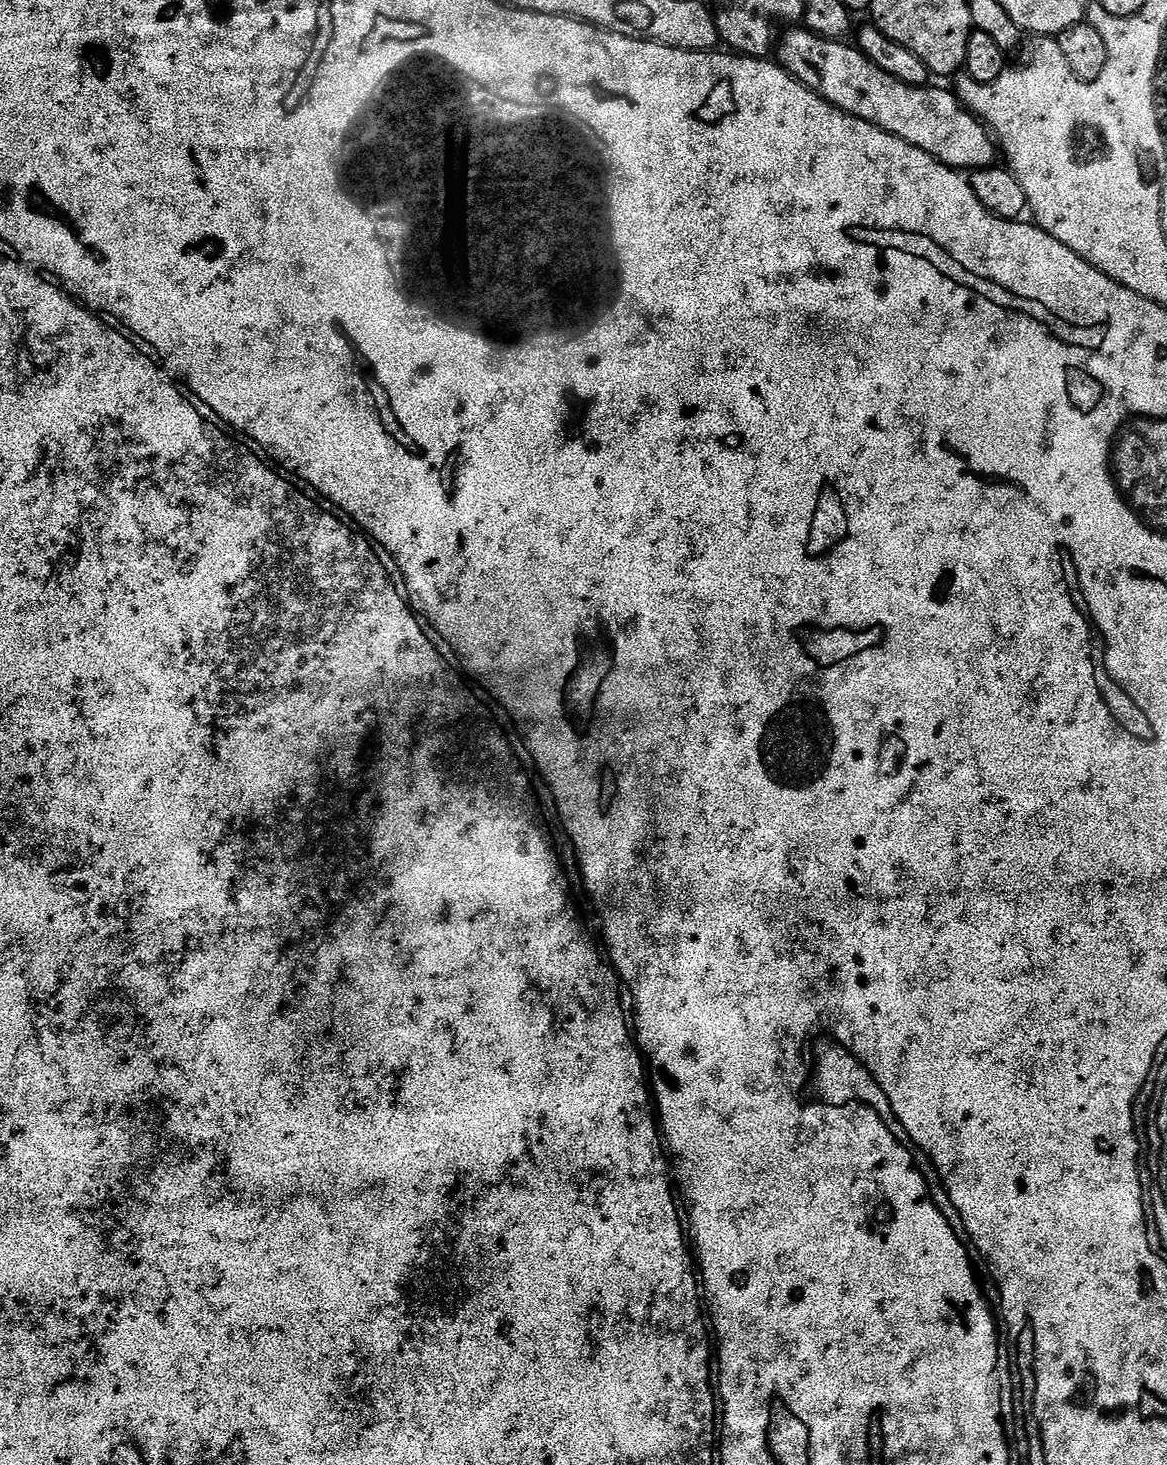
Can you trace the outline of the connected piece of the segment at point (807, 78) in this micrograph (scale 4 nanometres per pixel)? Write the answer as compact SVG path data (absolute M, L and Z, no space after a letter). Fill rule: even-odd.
M792 30L780 48L779 63L784 71L811 88L816 95L831 104L837 112L846 113L853 120L863 120L865 125L880 129L881 133L895 136L902 144L910 147L918 146L918 150L926 150L938 162L957 170L975 170L977 168L990 168L997 163L998 148L987 128L981 124L980 119L973 116L960 102L955 91L947 92L944 88L910 88L898 78L886 74L870 58L866 58L859 47L847 48L847 43L836 40L826 40L822 36L807 30Z

